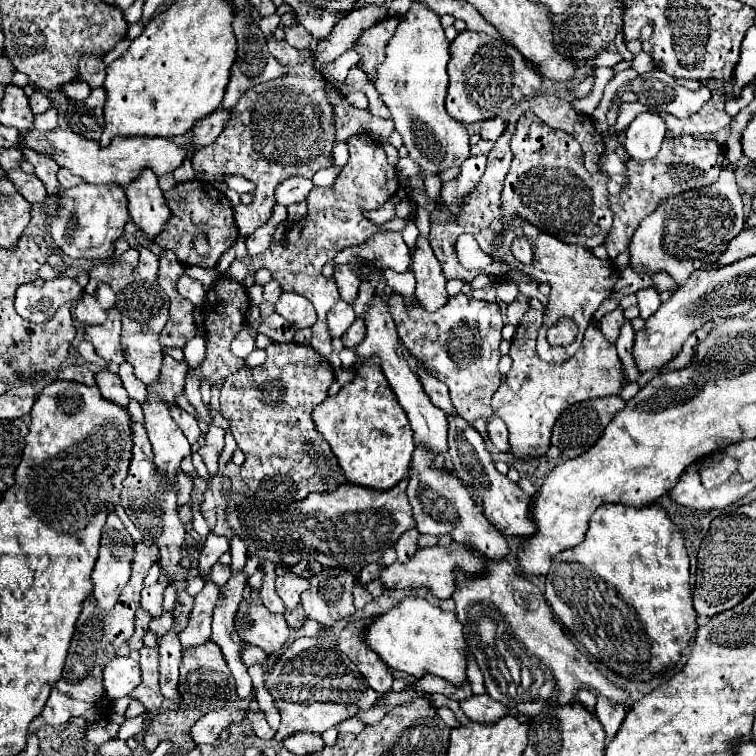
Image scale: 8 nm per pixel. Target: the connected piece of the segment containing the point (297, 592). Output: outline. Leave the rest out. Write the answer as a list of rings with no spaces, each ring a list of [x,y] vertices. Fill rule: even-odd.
[[[288,571],[286,575],[276,579],[276,591],[280,595],[280,599],[284,601],[286,609],[294,609],[300,603],[300,595],[308,589],[308,581],[304,577],[294,575],[292,571]]]

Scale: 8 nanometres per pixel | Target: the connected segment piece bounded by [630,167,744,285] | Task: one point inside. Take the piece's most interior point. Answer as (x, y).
(690, 231)

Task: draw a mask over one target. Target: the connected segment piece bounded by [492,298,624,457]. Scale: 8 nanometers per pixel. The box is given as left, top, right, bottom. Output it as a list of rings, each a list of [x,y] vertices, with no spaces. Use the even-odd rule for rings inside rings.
[[[531,298],[530,309],[512,339],[512,369],[492,397],[492,411],[506,423],[510,433],[510,449],[516,457],[544,455],[550,447],[552,427],[566,407],[594,397],[616,395],[624,385],[624,367],[616,353],[616,347],[614,343],[602,339],[600,329],[596,325],[588,327],[576,357],[556,365],[542,361],[536,353],[536,333],[542,327],[542,319],[535,315],[542,318],[543,312],[542,303]]]

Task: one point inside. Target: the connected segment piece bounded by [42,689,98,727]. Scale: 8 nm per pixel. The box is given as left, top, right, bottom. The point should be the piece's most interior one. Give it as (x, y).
(59, 709)

